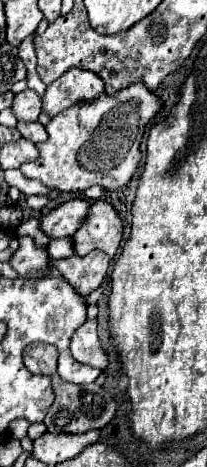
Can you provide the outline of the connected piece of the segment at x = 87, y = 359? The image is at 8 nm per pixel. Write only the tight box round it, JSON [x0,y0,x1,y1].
[70,321,108,369]

